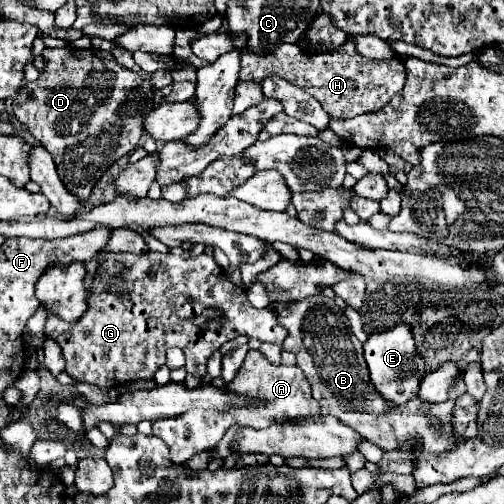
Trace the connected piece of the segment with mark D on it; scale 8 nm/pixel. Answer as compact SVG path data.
M43 49L41 57L45 59L45 69L39 73L39 79L33 83L25 83L13 99L15 117L27 125L31 135L51 153L55 159L59 177L67 191L71 191L77 199L87 199L91 195L93 185L99 177L123 155L137 149L143 139L143 115L147 115L155 103L151 81L139 79L137 73L125 69L116 62L113 55L106 51L93 49Z

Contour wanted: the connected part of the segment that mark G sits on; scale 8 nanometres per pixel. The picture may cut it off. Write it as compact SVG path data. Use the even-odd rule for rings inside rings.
M148 251L140 257L140 263L139 269L125 265L119 277L97 275L89 307L77 325L69 325L55 315L47 317L47 337L61 347L67 361L65 371L75 381L111 389L113 383L151 379L165 365L165 353L171 347L185 351L187 371L205 377L209 357L225 341L239 335L283 345L287 329L277 321L275 311L271 307L253 309L245 291L227 279L211 255L183 259L170 252ZM185 297L193 297L193 303Z

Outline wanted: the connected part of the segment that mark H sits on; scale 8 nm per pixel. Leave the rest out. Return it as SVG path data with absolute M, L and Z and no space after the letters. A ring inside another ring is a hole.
M347 41L333 53L311 53L303 51L297 45L283 45L279 51L271 55L251 55L251 51L243 51L241 55L243 67L239 69L241 81L261 83L267 75L279 75L281 79L301 87L305 93L313 95L329 117L351 119L361 113L381 109L395 93L399 93L405 85L405 67L401 59L391 61L373 61L359 55L353 42Z

